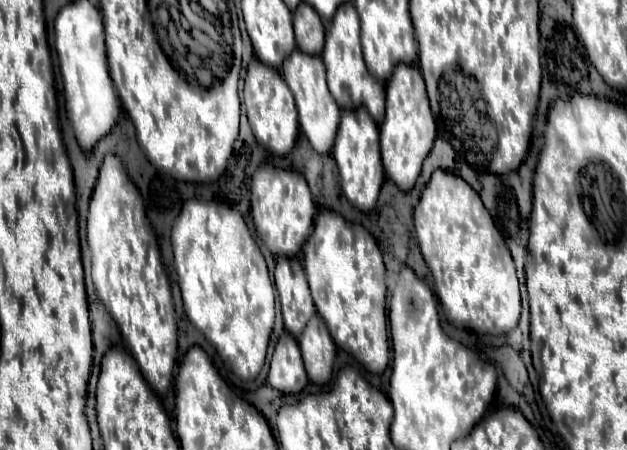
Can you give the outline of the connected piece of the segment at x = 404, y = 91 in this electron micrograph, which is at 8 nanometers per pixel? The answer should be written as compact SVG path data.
M398 63L386 83L386 117L380 125L380 147L386 175L402 189L410 191L422 171L422 163L436 139L436 119L428 107L424 77L416 65Z

